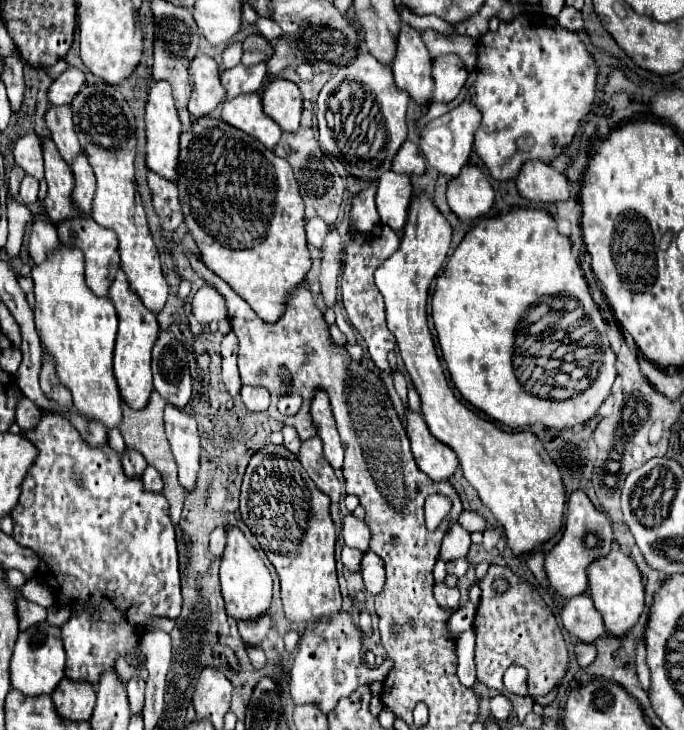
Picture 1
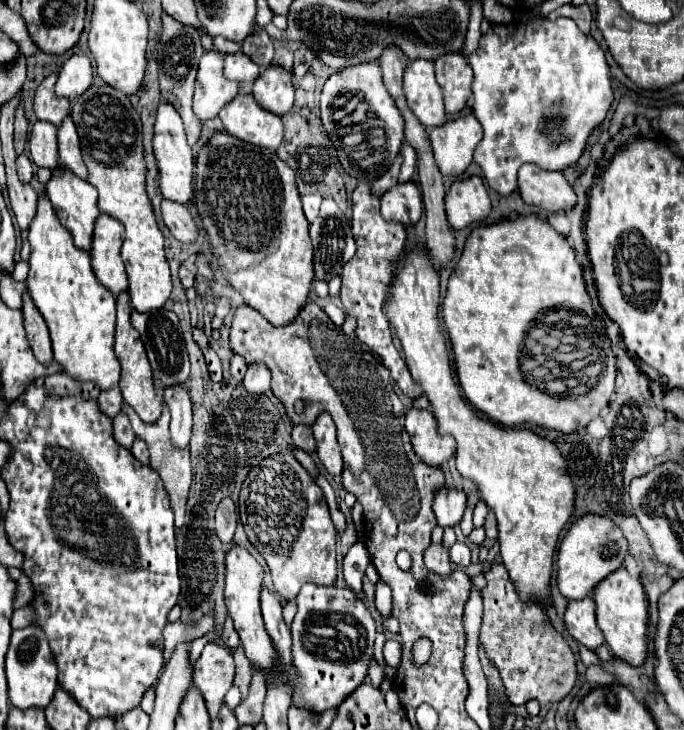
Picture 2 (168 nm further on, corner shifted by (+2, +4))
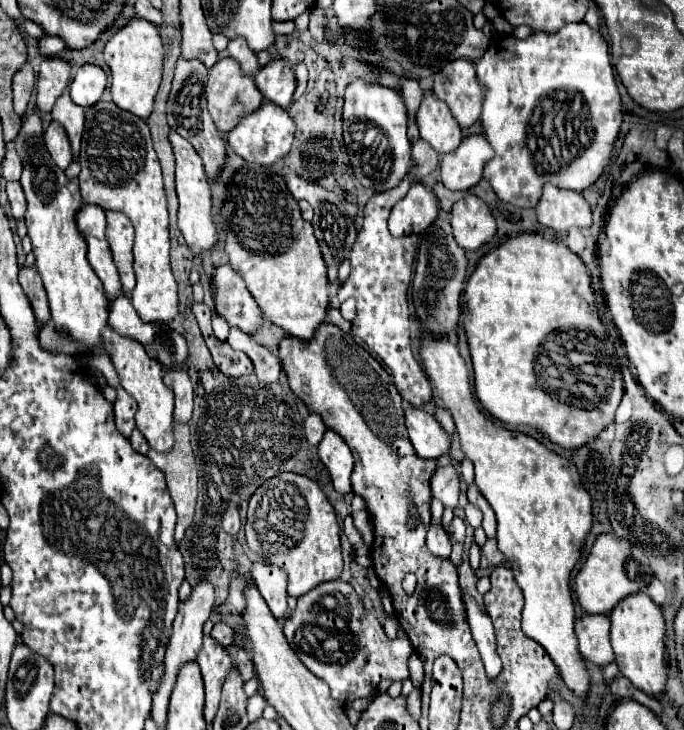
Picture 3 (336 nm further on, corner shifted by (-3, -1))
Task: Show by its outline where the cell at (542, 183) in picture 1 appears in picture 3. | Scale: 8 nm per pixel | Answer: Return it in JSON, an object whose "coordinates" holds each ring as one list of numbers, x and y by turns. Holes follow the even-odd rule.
{"coordinates":[[550,183,544,185,542,197,534,209,538,221,544,223,544,227,556,231,568,231,574,225,576,227,592,225,590,205,584,201,584,197,578,191,558,189]]}

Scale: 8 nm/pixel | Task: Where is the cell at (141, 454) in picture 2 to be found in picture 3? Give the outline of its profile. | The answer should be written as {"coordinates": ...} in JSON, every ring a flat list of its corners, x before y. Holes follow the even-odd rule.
{"coordinates":[[134,429,132,437,130,437,130,443,132,443,132,447,134,447,138,453,142,453,142,455,146,455,146,453,148,453,148,449,150,449,148,441,144,439,144,435,142,435,138,429]]}

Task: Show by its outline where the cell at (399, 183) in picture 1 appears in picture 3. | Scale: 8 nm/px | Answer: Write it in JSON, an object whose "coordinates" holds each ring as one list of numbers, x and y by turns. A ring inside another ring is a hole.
{"coordinates":[[412,183,404,199,400,199,390,211,390,233,394,237,422,233,438,217,438,201,432,191,422,183]]}

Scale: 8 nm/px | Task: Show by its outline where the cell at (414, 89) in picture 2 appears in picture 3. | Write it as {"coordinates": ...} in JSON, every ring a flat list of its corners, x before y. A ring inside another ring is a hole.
{"coordinates":[[432,89,424,91,416,121,420,137,440,155,454,151,462,141,462,129,452,117,452,111,448,111,448,105,442,99,432,95]]}

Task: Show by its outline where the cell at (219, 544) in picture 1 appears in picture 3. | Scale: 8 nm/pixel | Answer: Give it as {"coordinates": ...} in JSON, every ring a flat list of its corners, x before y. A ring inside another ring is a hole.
{"coordinates":[[230,507,230,509,226,509,226,513,224,513,224,531,230,533,230,535,236,535,238,529,240,529,238,509,236,509,236,507]]}

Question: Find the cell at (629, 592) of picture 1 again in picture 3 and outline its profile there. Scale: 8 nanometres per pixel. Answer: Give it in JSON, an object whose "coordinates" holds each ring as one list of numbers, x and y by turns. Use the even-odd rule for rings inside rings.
{"coordinates":[[644,593,628,595,610,611,610,641,614,647,614,657,620,673,630,679,638,689,648,695,660,695,666,687,666,661,664,661,664,635,666,625,660,607]]}

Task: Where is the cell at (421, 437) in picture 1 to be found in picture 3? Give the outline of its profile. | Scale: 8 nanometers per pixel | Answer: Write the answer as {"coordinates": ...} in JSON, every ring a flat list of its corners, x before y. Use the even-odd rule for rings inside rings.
{"coordinates":[[406,405,404,415,406,415,408,437,420,457,438,459,450,451,452,445,450,435,430,413]]}

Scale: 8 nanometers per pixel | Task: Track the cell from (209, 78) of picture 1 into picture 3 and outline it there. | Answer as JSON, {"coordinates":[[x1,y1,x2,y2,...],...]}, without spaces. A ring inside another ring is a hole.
{"coordinates":[[226,57,226,59,220,59,212,69,210,69,210,75,208,75,208,83,206,83,206,101,208,101,208,111,214,119,214,125,220,129,220,131,230,131,242,113,250,113,254,111,256,107,260,107,260,103,264,101,264,97,260,95,258,87,254,85,254,79,248,77,248,75,242,75,240,73,240,65]]}

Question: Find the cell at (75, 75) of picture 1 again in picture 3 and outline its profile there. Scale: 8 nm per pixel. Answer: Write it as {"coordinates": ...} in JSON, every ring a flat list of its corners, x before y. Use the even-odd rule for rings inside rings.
{"coordinates":[[86,63,80,65,76,77,70,83,70,97,80,107,92,107,106,87,106,73,102,67]]}

